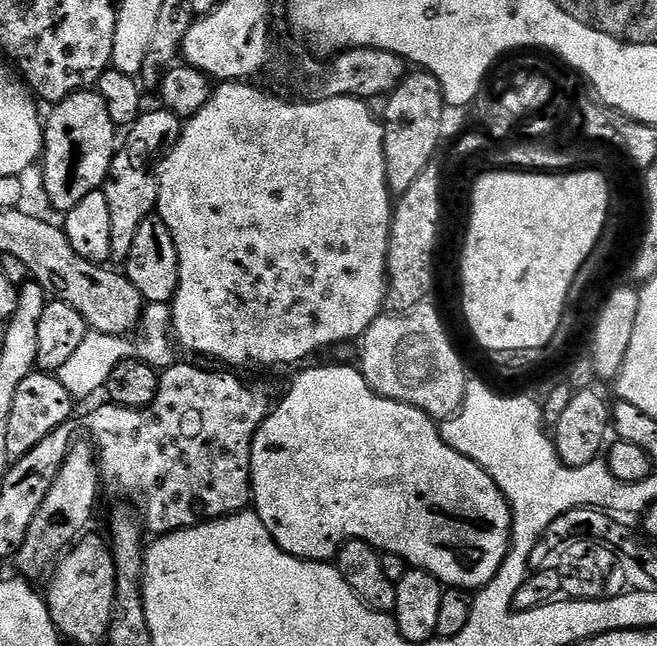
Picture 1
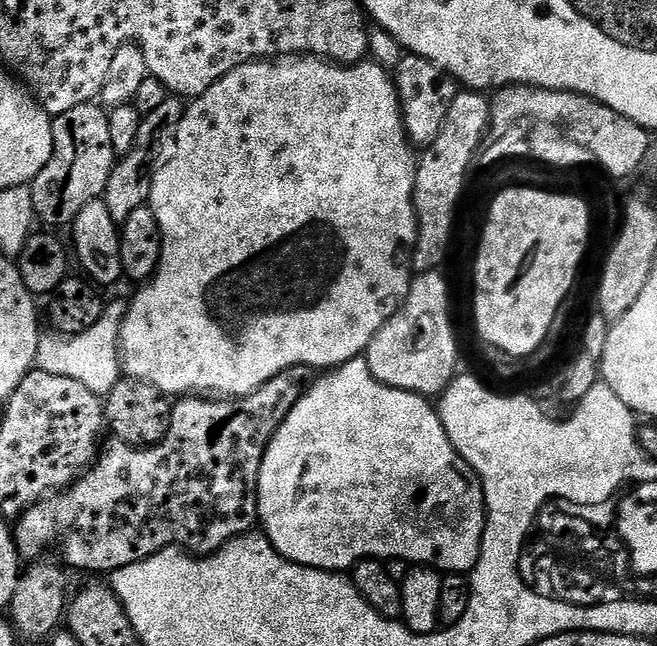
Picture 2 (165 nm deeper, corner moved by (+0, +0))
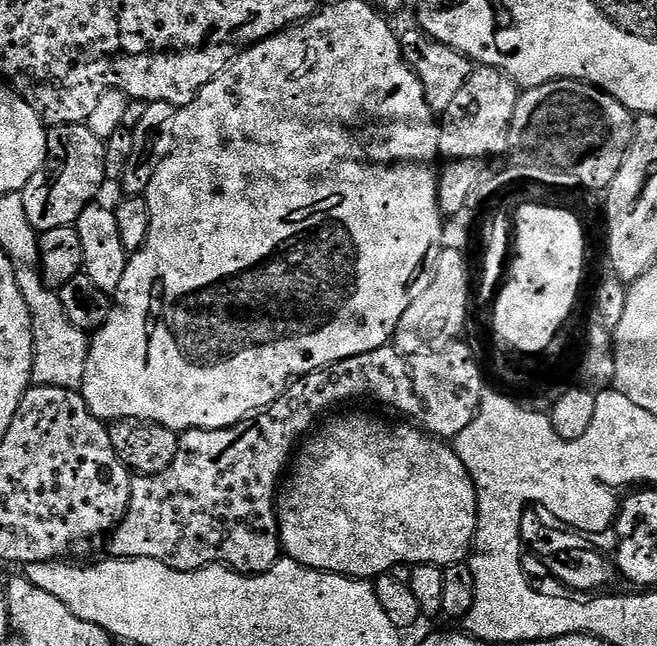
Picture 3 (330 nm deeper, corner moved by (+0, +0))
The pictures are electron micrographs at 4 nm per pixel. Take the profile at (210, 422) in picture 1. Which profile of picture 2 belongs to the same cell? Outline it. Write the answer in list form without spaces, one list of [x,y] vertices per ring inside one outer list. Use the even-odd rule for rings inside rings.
[[[287,368],[285,372],[278,374],[274,378],[270,378],[270,382],[266,382],[261,388],[250,393],[249,396],[201,398],[199,395],[193,394],[177,399],[172,405],[172,421],[168,427],[168,432],[162,438],[162,442],[153,444],[151,448],[134,448],[132,445],[115,438],[105,439],[96,457],[95,464],[87,469],[72,487],[65,488],[64,491],[49,496],[47,500],[39,500],[37,504],[26,509],[20,515],[19,520],[15,521],[14,535],[16,538],[16,549],[21,561],[39,561],[43,557],[40,555],[52,543],[56,543],[60,547],[61,558],[59,557],[59,559],[69,569],[72,567],[77,568],[80,572],[105,572],[105,574],[111,574],[117,572],[119,568],[130,566],[134,562],[142,562],[146,558],[158,554],[164,548],[177,547],[200,558],[210,556],[222,546],[226,546],[234,538],[244,536],[247,532],[253,531],[257,527],[260,515],[256,491],[258,490],[258,474],[262,466],[264,451],[272,440],[272,435],[278,430],[278,426],[282,426],[286,414],[290,414],[290,410],[294,410],[296,403],[304,397],[306,391],[304,379],[307,376],[310,376],[309,369],[307,368]]]

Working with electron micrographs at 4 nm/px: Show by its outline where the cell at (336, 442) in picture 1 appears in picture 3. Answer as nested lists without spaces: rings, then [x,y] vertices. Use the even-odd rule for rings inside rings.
[[[340,416],[337,420],[330,421],[321,432],[313,431],[299,445],[291,461],[290,471],[278,492],[280,543],[287,559],[296,560],[303,568],[313,568],[319,572],[337,572],[339,576],[351,576],[358,580],[383,576],[392,566],[399,563],[413,566],[418,564],[449,566],[448,564],[456,564],[459,560],[469,559],[476,539],[476,487],[462,458],[451,443],[428,435],[423,428],[411,422],[400,423],[404,424],[387,424],[384,420],[371,420],[368,416]]]

